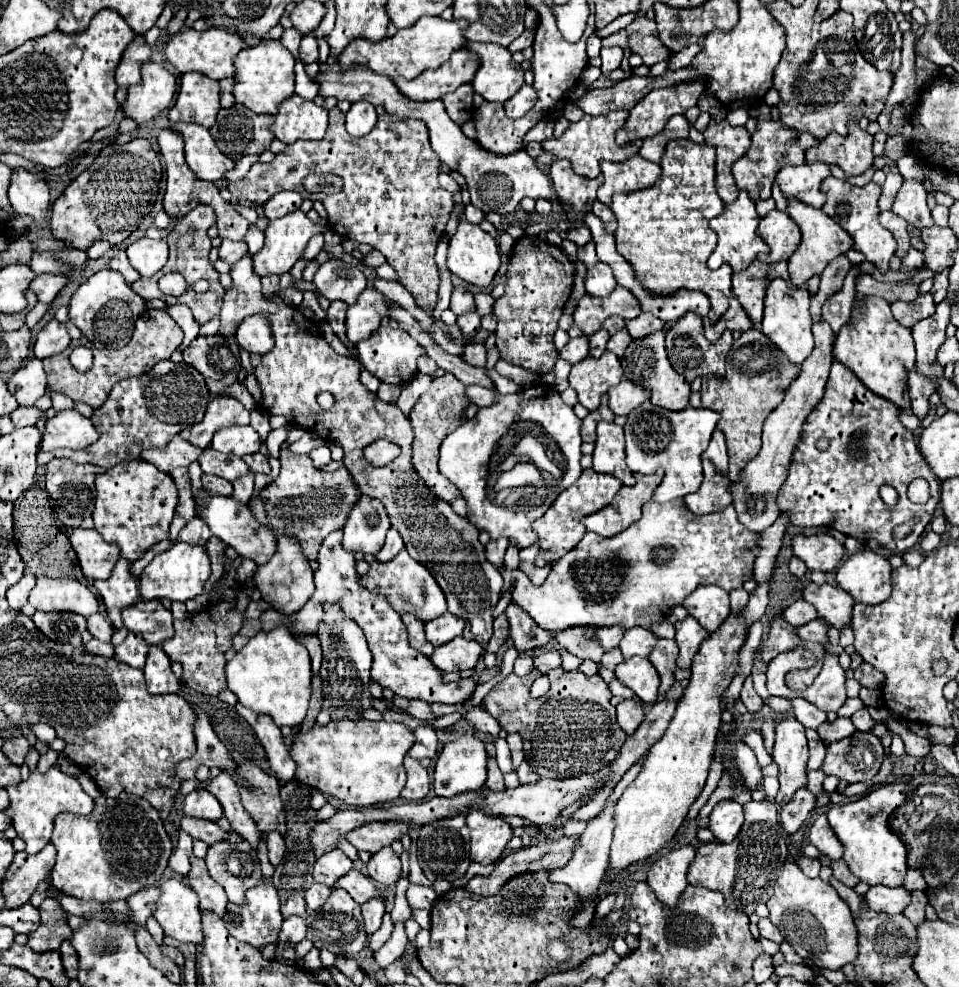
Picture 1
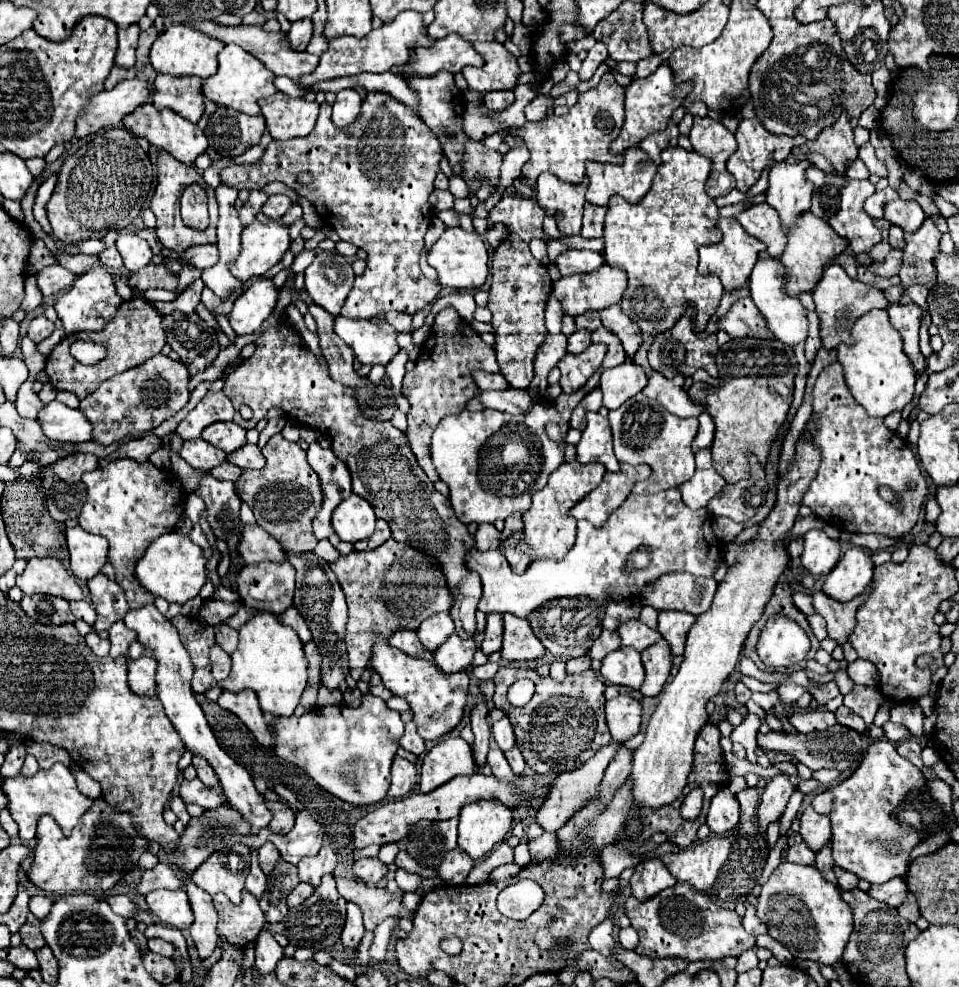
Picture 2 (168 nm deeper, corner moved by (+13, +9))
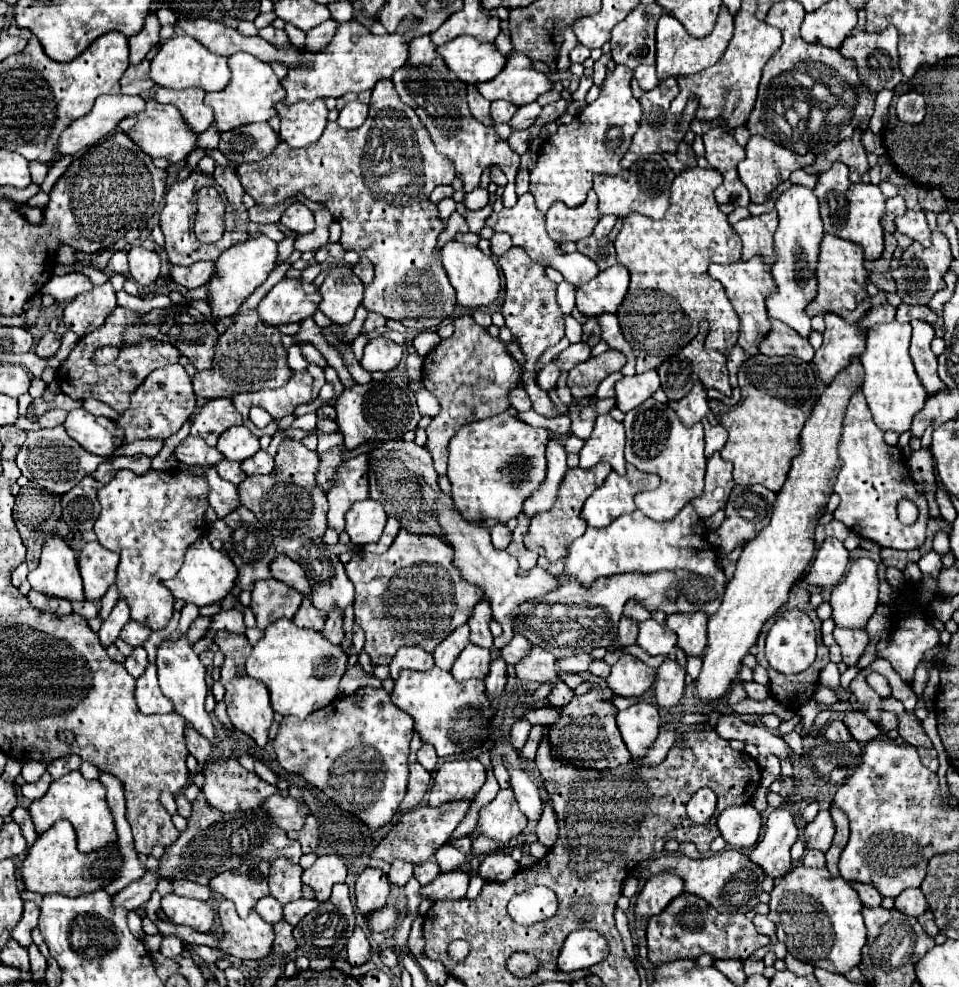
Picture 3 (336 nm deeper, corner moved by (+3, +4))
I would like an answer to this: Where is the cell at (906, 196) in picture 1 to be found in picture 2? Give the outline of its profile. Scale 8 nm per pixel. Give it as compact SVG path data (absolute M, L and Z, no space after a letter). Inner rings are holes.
M895 200L895 202L889 202L885 206L885 220L903 228L903 232L915 232L923 220L925 220L925 214L921 210L921 206L913 200Z

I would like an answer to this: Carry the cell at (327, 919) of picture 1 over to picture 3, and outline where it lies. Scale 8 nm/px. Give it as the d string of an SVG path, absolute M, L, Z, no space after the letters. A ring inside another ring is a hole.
M339 883L339 885L335 885L335 889L327 901L323 901L315 911L305 915L299 921L299 925L295 925L293 933L295 933L295 941L297 941L299 949L309 959L315 959L315 957L339 959L339 953L345 949L353 929L355 929L355 913L353 913L353 905L349 899L349 887L345 883Z

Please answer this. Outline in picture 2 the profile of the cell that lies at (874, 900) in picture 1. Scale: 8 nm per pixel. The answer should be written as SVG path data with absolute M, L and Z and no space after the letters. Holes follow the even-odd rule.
M893 878L885 884L875 884L869 890L869 896L873 896L879 902L887 902L889 906L897 908L905 902L907 896L907 882L903 878Z

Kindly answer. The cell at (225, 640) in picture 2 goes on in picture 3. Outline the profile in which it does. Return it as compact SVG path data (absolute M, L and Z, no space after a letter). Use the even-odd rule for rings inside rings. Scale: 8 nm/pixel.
M219 631L215 643L225 653L225 663L223 663L220 671L220 682L225 687L227 715L229 715L235 729L247 733L249 737L255 739L257 745L265 747L267 741L269 741L267 733L269 733L269 727L273 723L273 709L271 709L271 703L269 703L267 687L261 685L259 681L251 679L245 673L245 661L251 655L251 643L247 641L245 635L237 635L237 633L229 633L229 631Z

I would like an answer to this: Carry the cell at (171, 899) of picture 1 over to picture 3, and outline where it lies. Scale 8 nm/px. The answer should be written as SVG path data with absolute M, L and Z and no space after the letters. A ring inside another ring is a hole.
M165 895L161 899L161 909L171 923L193 927L195 931L207 933L213 927L215 913L205 901L179 897L179 895Z

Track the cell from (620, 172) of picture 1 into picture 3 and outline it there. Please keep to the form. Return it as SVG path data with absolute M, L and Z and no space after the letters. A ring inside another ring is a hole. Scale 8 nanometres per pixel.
M649 155L637 159L629 169L629 179L615 175L595 175L593 189L599 197L599 213L601 215L615 215L625 217L631 211L647 215L651 219L661 219L669 207L669 189L673 183L675 173L669 169L667 161L661 155Z

